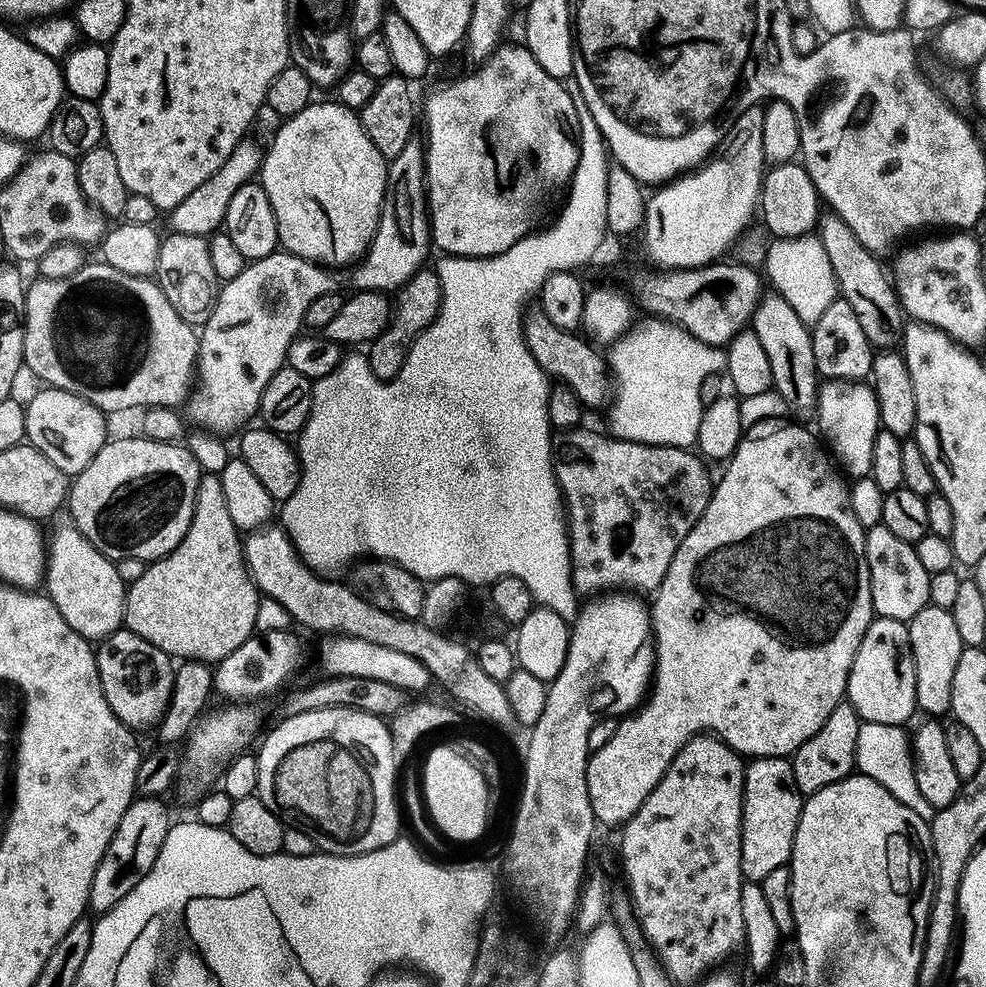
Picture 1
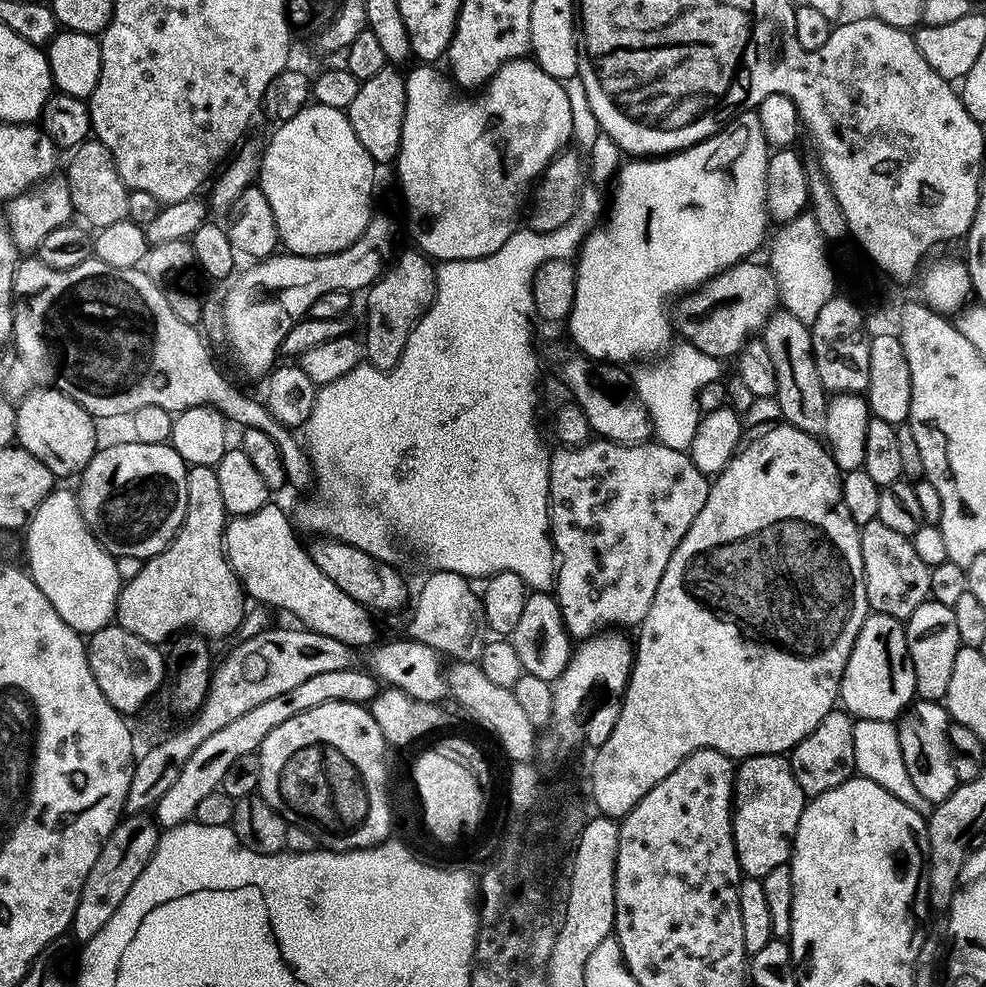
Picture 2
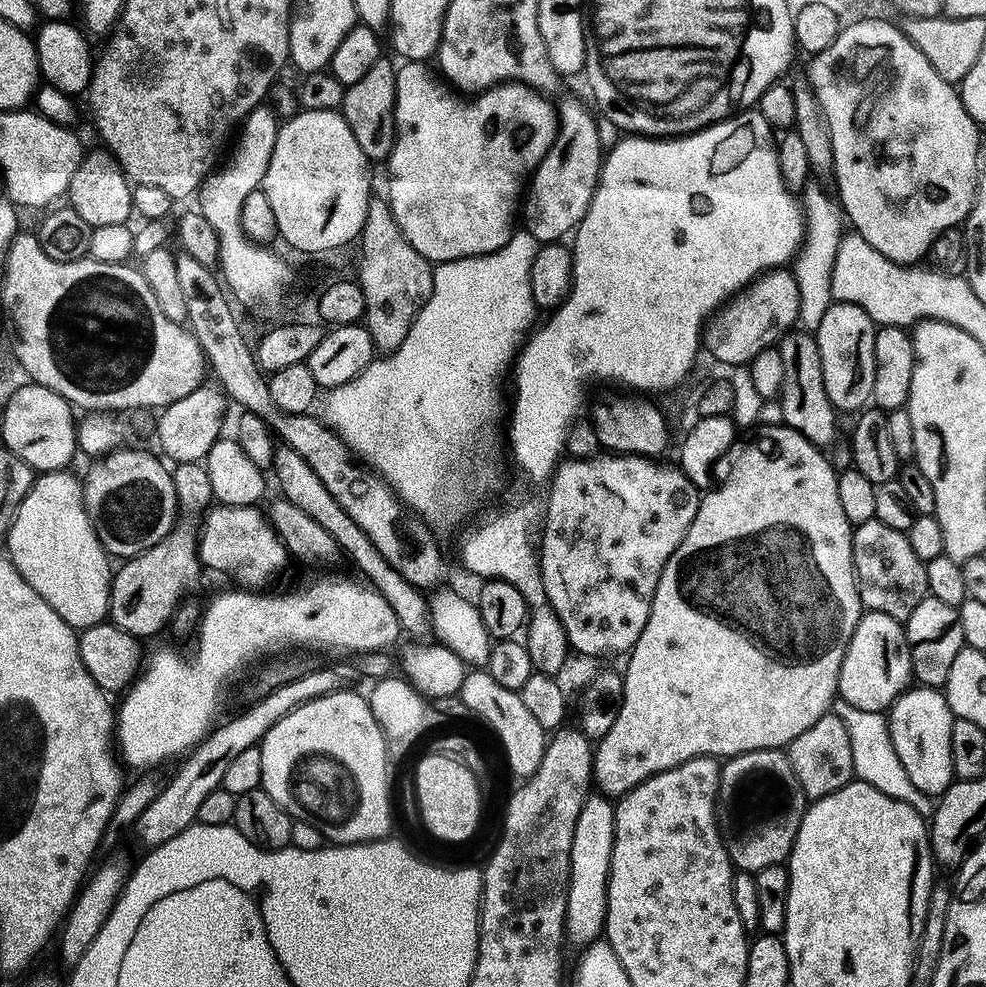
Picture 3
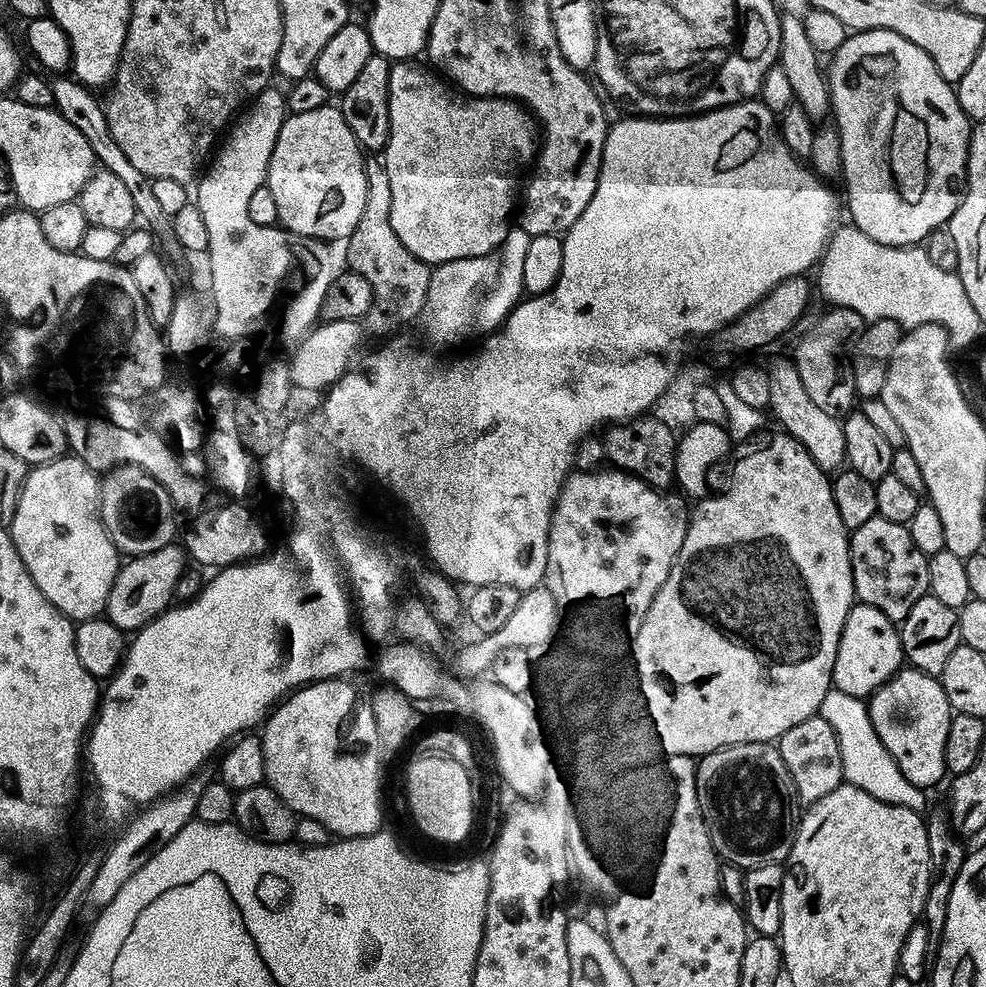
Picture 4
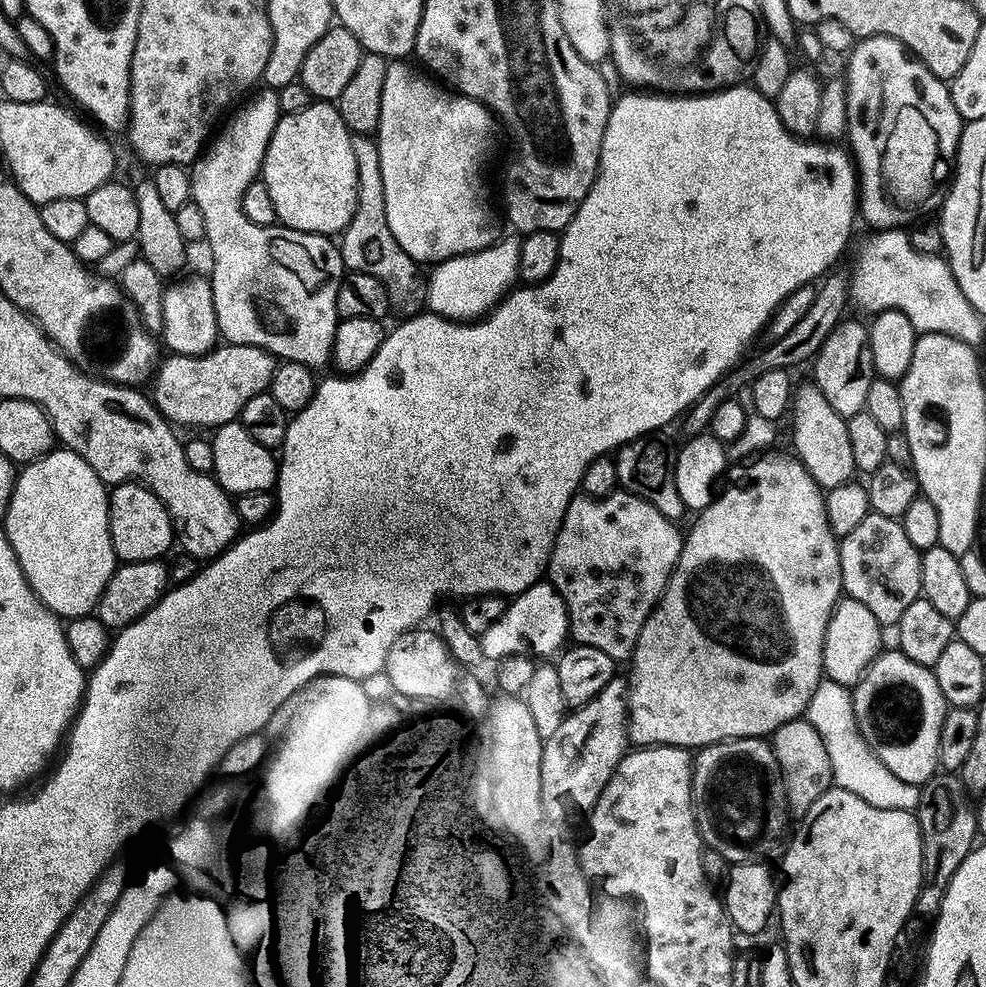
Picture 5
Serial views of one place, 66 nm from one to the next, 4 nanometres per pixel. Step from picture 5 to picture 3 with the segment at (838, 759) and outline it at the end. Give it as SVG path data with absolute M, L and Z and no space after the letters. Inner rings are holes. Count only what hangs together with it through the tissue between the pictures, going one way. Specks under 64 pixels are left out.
M843 702L837 703L834 711L842 718L842 722L846 722L846 734L850 734L850 750L854 750L855 775L870 786L882 790L882 794L890 798L898 798L898 802L906 802L906 806L913 808L917 814L927 817L930 812L930 797L910 782L906 774L906 766L898 762L898 754L890 738L887 715L884 712L858 710Z

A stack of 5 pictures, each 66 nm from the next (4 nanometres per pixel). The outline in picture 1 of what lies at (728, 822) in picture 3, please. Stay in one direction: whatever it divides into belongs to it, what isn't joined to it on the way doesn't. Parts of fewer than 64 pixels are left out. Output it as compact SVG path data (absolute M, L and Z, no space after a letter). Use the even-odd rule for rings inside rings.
M757 756L744 769L742 802L742 870L748 882L762 882L766 874L791 861L805 797L794 782L792 761L786 756Z

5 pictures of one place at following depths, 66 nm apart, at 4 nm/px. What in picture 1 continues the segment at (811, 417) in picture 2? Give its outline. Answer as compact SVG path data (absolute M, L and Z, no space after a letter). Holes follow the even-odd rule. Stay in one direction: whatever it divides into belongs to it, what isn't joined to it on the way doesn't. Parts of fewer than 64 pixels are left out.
M768 290L763 293L756 309L753 310L750 330L758 334L758 342L762 342L766 358L770 358L772 388L779 393L792 412L794 410L815 413L818 373L814 366L814 346L810 328L794 314L794 309L786 302L786 298L775 290Z

